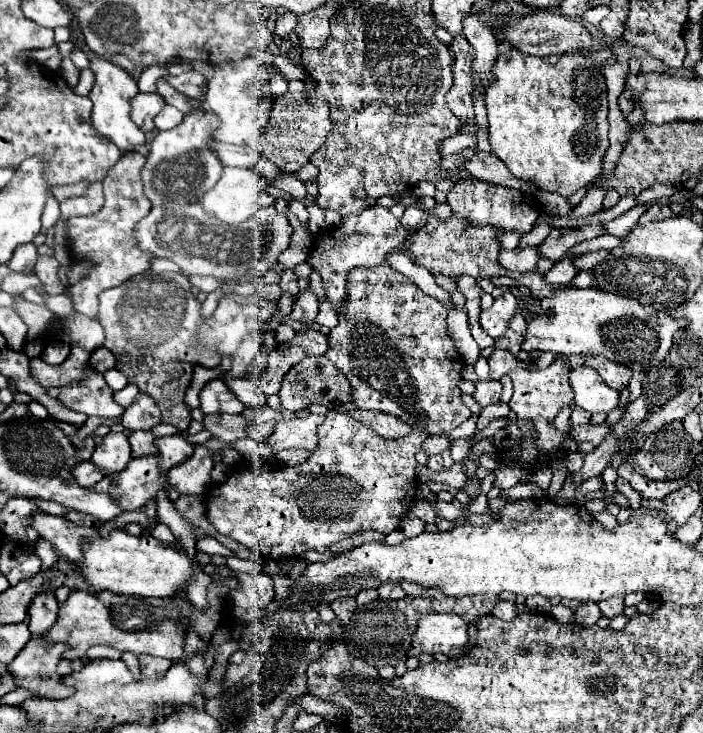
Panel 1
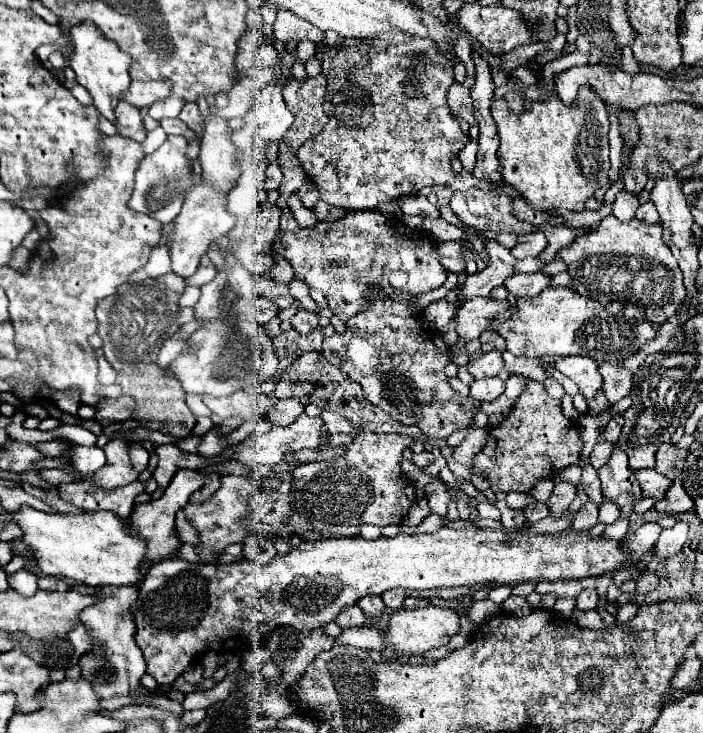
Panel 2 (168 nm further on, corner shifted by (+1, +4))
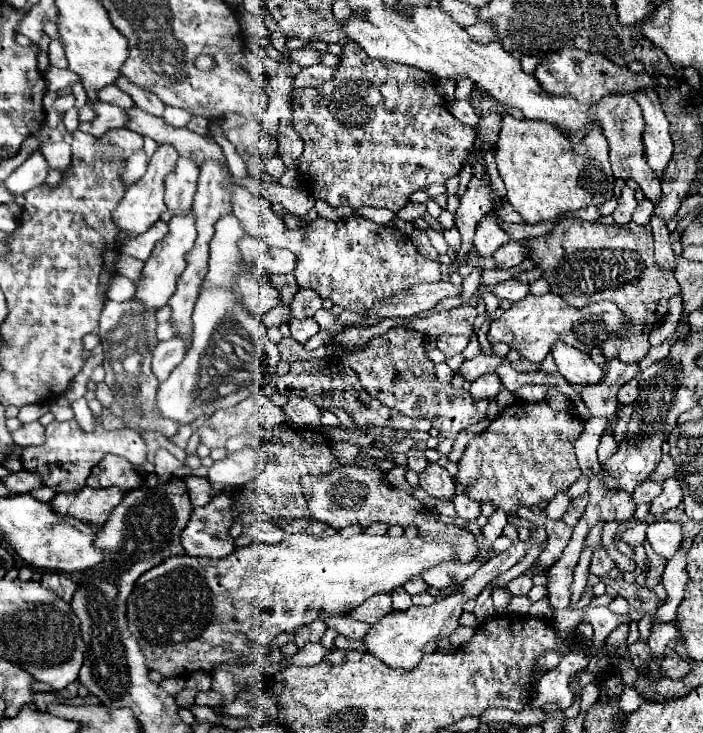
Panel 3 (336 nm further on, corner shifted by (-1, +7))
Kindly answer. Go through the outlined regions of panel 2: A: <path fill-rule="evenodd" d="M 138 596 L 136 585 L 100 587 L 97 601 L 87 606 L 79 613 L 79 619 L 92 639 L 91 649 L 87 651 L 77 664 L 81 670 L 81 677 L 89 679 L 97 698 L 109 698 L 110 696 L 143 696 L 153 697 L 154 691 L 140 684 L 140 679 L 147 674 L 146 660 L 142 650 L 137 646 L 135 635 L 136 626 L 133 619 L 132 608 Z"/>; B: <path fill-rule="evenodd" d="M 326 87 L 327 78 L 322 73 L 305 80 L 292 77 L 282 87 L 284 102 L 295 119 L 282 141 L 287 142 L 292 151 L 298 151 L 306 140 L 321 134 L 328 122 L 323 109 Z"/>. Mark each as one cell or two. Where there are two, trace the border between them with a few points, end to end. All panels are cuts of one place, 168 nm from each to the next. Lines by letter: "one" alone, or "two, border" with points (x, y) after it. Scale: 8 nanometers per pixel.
A: one
B: one

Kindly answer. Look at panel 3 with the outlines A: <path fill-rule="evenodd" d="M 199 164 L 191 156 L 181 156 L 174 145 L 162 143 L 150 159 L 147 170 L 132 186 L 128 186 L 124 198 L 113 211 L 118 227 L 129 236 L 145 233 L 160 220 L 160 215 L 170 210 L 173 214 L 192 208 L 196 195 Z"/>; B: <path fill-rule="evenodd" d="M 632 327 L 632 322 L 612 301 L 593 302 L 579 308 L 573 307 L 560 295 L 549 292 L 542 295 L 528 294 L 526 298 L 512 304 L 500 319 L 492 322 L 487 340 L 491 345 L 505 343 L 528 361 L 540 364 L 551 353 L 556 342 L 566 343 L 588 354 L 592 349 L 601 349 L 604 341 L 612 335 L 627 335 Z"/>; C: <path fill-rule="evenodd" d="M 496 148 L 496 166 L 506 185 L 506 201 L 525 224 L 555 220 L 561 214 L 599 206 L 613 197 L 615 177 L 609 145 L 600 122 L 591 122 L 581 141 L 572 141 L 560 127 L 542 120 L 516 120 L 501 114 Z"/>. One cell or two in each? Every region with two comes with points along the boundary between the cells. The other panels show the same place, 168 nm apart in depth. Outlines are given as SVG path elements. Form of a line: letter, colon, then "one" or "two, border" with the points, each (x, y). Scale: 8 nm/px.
A: two, border (180, 155), (176, 159), (175, 166), (165, 178), (164, 202), (168, 209)
B: one
C: one

